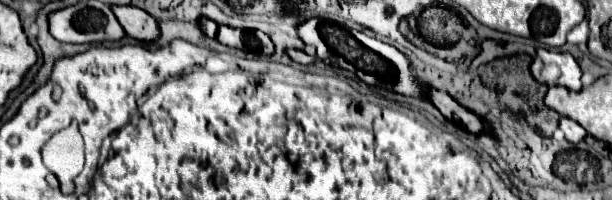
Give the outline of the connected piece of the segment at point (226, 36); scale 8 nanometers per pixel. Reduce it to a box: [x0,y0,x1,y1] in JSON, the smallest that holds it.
[216,26,244,50]

